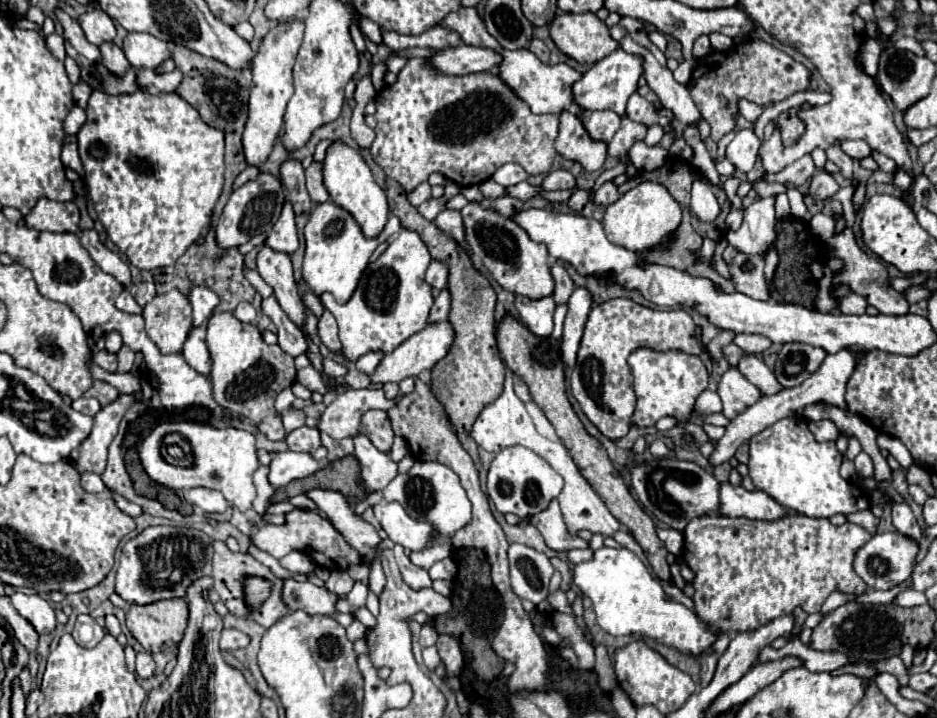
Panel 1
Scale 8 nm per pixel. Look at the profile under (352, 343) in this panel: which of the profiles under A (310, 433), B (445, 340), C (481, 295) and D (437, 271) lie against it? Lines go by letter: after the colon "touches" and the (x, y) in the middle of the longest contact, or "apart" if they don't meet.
A: apart
B: touches (405, 339)
C: touches (421, 240)
D: touches (424, 276)

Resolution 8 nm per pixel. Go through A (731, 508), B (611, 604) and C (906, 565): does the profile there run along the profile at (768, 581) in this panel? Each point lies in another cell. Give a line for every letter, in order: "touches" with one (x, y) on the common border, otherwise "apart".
A: touches (754, 519)
B: touches (705, 620)
C: touches (852, 563)

